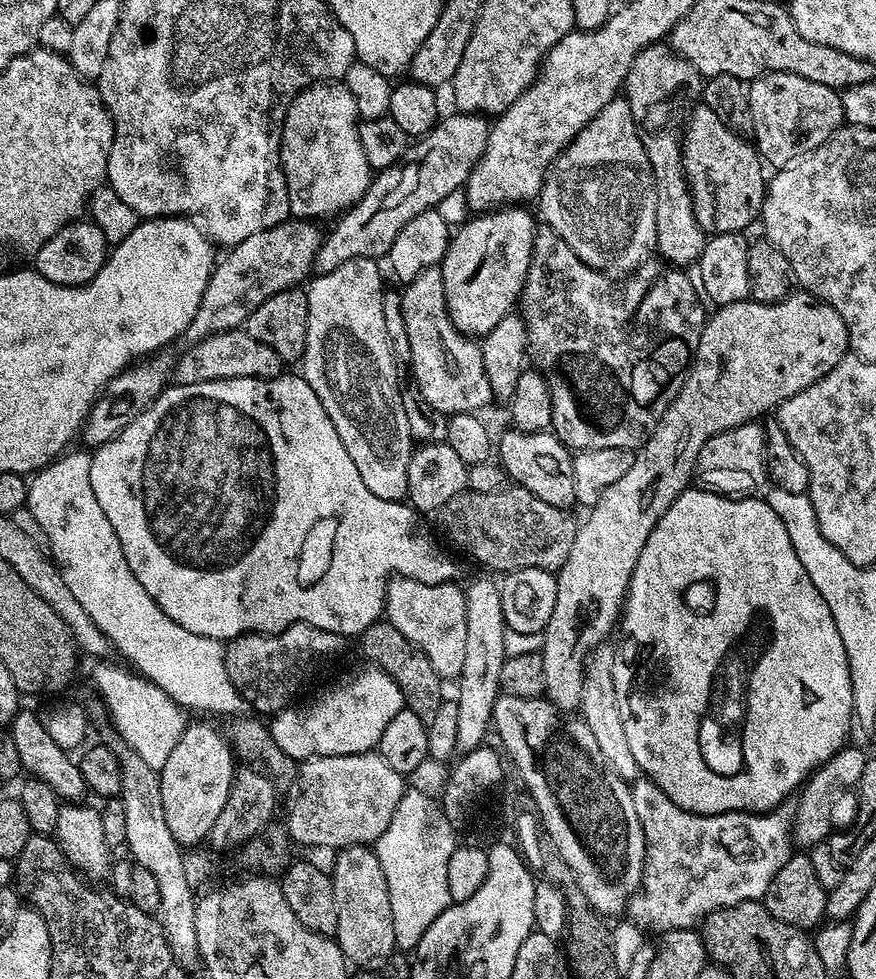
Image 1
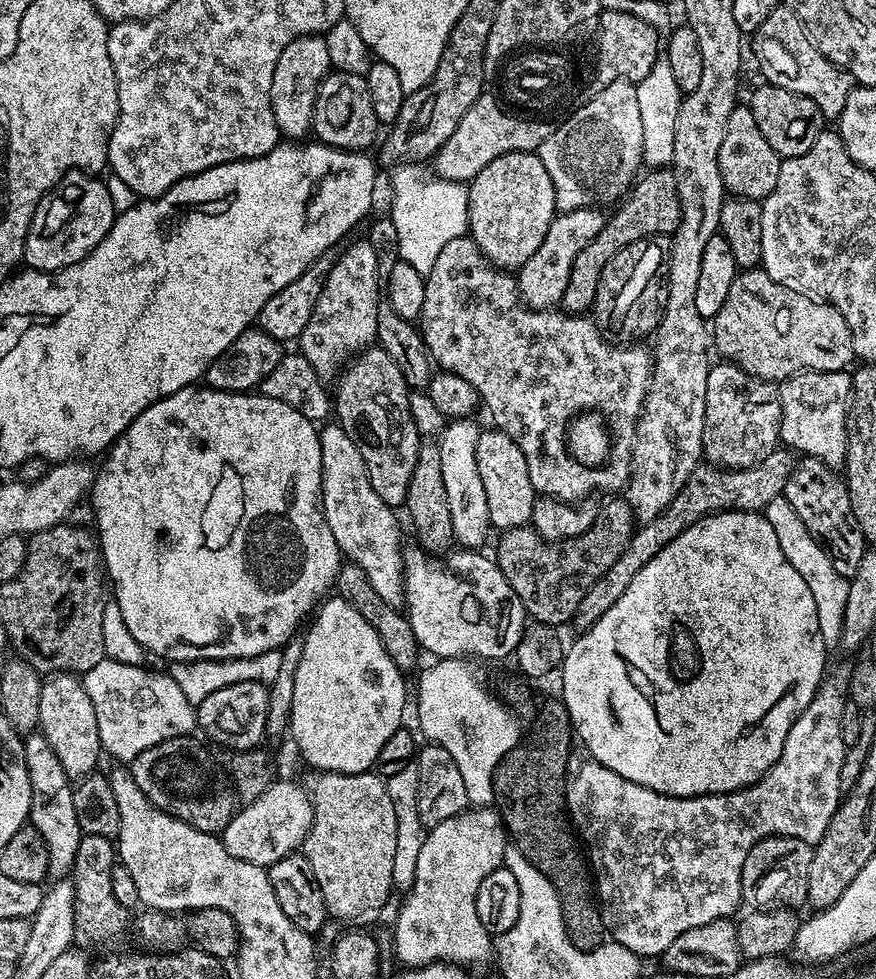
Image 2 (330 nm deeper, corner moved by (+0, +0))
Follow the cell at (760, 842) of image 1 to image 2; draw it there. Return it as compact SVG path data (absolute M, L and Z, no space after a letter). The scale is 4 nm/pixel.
M825 679L819 690L814 694L810 706L802 710L802 714L790 726L790 734L786 734L786 742L782 746L782 754L774 766L758 782L754 782L748 788L740 788L736 792L723 792L717 796L663 796L660 792L650 790L646 786L638 786L638 782L630 782L622 774L614 774L602 762L591 758L584 760L569 759L566 773L566 791L564 802L566 811L570 817L570 823L578 833L579 839L586 845L586 856L590 861L591 871L594 873L594 891L600 905L600 917L604 923L604 932L615 943L626 946L631 952L635 952L641 958L647 956L663 957L664 951L678 938L678 934L686 934L686 930L694 930L694 926L706 926L706 922L726 920L735 917L736 907L741 907L742 897L742 862L746 862L746 854L758 842L762 842L768 836L789 836L798 838L802 842L815 846L826 834L826 826L830 826L830 818L834 818L836 807L840 805L842 793L839 790L841 781L842 762L845 754L845 746L842 742L842 710L846 703L846 684L843 679Z

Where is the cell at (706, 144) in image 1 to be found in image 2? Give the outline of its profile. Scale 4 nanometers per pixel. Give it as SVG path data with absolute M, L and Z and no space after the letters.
M737 106L726 122L726 134L722 134L722 150L718 150L718 170L722 174L725 193L751 200L763 201L778 182L781 157L766 142L751 107Z

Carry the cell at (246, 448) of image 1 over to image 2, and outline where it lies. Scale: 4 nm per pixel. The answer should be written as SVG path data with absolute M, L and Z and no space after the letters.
M189 386L189 387L187 387L187 388L183 388L183 389L182 389L182 390L178 390L178 391L177 391L177 392L174 392L174 393L172 393L172 394L170 394L170 395L169 395L169 396L167 396L167 397L166 397L166 398L162 398L162 399L161 399L161 400L156 400L156 401L155 401L155 402L154 402L154 403L152 403L152 405L151 405L151 406L149 406L149 408L147 408L147 409L146 409L146 410L142 410L142 414L138 414L138 418L134 418L134 422L130 422L130 426L129 426L129 427L128 427L128 428L127 428L127 429L126 429L126 430L125 430L125 432L124 432L124 433L122 433L122 434L121 434L121 436L120 436L120 437L119 437L119 438L117 438L117 439L116 439L116 443L115 443L115 444L113 444L113 445L112 445L112 447L111 447L111 448L109 448L109 449L107 449L107 452L106 452L106 457L107 457L107 456L108 456L108 461L106 461L106 462L105 462L105 464L104 464L104 465L102 465L102 466L101 466L101 468L98 468L98 471L97 471L97 472L96 472L96 473L95 473L95 476L94 476L94 479L93 479L93 481L92 481L92 490L91 490L91 493L90 493L90 501L91 501L91 500L92 500L92 502L90 502L90 508L91 508L91 511L92 511L92 512L93 512L93 513L94 513L94 523L95 523L95 522L96 522L96 524L97 524L97 526L98 526L98 527L100 527L100 532L99 532L99 531L98 531L98 547L99 547L99 550L100 550L100 555L101 555L101 557L102 557L102 563L103 563L103 565L104 565L104 570L105 570L105 573L106 573L106 576L107 576L107 579L108 579L108 580L109 580L109 581L110 581L110 588L111 588L111 591L112 591L112 588L113 588L113 590L114 590L114 591L116 591L116 596L114 596L114 603L115 603L115 604L116 604L116 605L117 605L117 606L118 606L118 608L119 608L119 610L121 610L121 614L122 614L122 620L123 620L123 622L125 622L125 624L126 624L126 630L130 630L130 634L131 634L131 635L132 635L132 637L133 637L133 638L134 638L134 642L138 642L138 643L139 643L139 644L141 644L141 645L142 645L142 646L143 646L143 647L144 647L144 650L145 650L145 653L148 653L148 654L151 654L151 655L152 655L152 652L153 652L153 654L154 654L154 655L156 655L156 656L176 656L176 657L172 657L172 658L183 658L183 659L184 659L184 660L185 660L185 661L189 661L189 660L199 660L199 659L201 659L201 658L250 658L250 657L251 657L251 656L257 656L257 655L258 655L258 654L262 654L262 653L263 653L263 652L274 652L274 651L277 651L277 649L279 649L279 648L280 648L280 647L281 647L281 644L282 644L282 642L283 642L283 641L285 641L285 640L287 640L287 639L289 639L289 636L290 636L290 634L292 634L292 633L295 633L295 632L292 632L292 631L294 631L294 630L295 630L295 628L296 628L296 627L298 627L298 626L299 626L299 624L300 624L300 623L302 623L302 624L301 624L301 625L303 625L303 624L304 624L304 623L305 623L305 621L307 621L307 620L308 620L308 619L309 619L309 616L310 616L310 613L311 613L311 612L312 612L312 611L313 611L313 609L315 609L315 608L316 608L316 607L317 607L317 605L319 605L319 604L320 604L320 603L321 603L321 601L323 601L323 600L324 600L324 599L325 599L325 597L327 597L327 596L328 596L328 595L329 595L329 592L330 592L330 589L331 589L331 588L332 588L332 587L333 587L333 585L335 585L335 582L336 582L336 575L337 575L337 574L338 574L338 570L339 570L339 569L340 569L340 566L341 566L341 563L342 563L342 553L341 553L341 550L340 550L340 547L339 547L339 546L338 546L338 542L334 542L334 534L330 534L330 526L329 526L329 525L328 525L328 523L327 523L327 522L326 522L326 518L325 518L325 517L324 517L324 509L323 509L323 508L321 508L321 506L320 506L320 491L321 491L321 490L322 490L322 448L321 448L321 446L320 446L320 434L319 434L319 431L318 431L318 428L317 428L317 425L316 425L316 424L315 424L315 423L313 423L313 421L311 421L311 420L307 420L307 419L306 419L306 418L305 418L305 416L303 416L303 415L302 415L302 414L298 414L298 410L294 410L294 409L292 409L292 407L291 407L291 406L286 406L286 402L278 402L278 398L266 398L266 397L265 397L265 396L262 396L262 395L259 395L259 394L249 394L249 393L246 393L246 392L219 392L219 391L218 391L218 390L214 390L214 389L213 389L213 388L210 388L210 387L207 387L207 386Z

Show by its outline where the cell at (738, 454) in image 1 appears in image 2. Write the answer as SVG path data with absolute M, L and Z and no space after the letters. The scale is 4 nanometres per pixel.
M719 363L709 367L706 378L703 459L717 468L749 468L780 444L780 390L773 381L759 380L736 364Z

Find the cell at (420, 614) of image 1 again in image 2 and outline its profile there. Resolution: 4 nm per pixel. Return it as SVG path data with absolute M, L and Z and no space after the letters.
M338 422L325 423L319 434L322 448L320 506L324 509L330 534L334 534L334 542L338 542L341 553L366 570L366 578L370 578L370 586L374 586L382 602L400 608L404 603L404 553L397 513L374 494L374 486L370 486L366 474L366 462L362 462L362 454L358 454L358 446L354 446L350 434L346 434Z

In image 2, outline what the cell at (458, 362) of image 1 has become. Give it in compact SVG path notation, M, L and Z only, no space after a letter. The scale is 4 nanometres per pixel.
M467 234L454 238L454 242L446 242L446 247L438 253L438 259L434 262L434 270L430 270L430 274L425 279L425 302L422 303L422 310L418 319L418 327L420 335L424 337L424 345L428 347L428 355L434 361L435 367L446 372L453 372L458 375L459 378L464 378L466 382L470 382L470 386L474 386L474 390L478 390L483 407L485 409L488 407L489 410L492 411L491 423L495 425L495 427L499 428L500 431L510 434L510 438L514 438L514 442L518 442L518 450L522 450L522 454L526 458L526 466L530 470L530 482L534 486L534 490L537 494L540 496L552 496L555 500L575 502L596 494L592 492L608 492L604 494L616 494L619 493L616 492L619 488L621 491L621 489L627 485L628 475L632 473L632 447L636 441L636 424L640 420L640 412L644 409L644 399L646 398L648 387L652 381L652 362L654 356L649 349L647 352L642 345L636 344L640 342L628 342L625 344L613 342L607 339L604 333L596 327L595 319L589 318L584 314L569 314L563 310L541 310L539 308L529 308L528 305L525 304L520 298L520 290L516 286L516 276L513 275L511 271L503 268L495 268L492 263L484 257L482 250L478 250L478 246L472 240L472 237Z

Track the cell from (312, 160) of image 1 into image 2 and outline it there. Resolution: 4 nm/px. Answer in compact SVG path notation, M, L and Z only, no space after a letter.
M323 35L303 36L282 50L282 58L278 58L278 66L274 66L274 82L270 82L270 106L274 110L274 122L280 128L281 137L304 138L312 132L316 91L331 68Z

